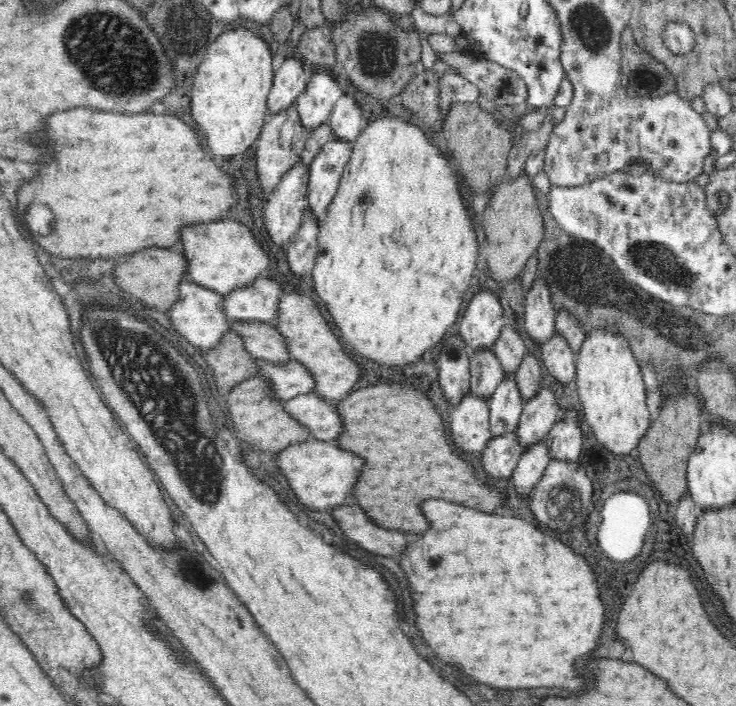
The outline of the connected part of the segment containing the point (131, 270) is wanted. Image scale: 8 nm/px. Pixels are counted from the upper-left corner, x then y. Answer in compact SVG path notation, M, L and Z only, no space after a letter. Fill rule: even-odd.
M171 245L167 248L148 246L148 248L118 258L118 264L114 268L114 278L120 288L118 291L121 294L122 292L128 294L136 302L142 302L144 306L152 310L166 312L178 296L176 284L180 284L183 279L182 274L186 270L186 259L181 252L180 245Z

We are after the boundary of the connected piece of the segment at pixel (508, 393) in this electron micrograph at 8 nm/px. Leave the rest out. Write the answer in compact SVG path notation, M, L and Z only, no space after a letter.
M515 375L507 376L488 401L489 430L493 439L517 430L524 405Z

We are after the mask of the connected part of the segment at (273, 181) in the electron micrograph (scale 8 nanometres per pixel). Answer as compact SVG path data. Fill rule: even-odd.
M294 106L267 117L259 138L256 141L255 148L256 168L259 172L258 180L260 180L260 188L262 188L260 198L264 194L270 194L276 188L284 173L287 173L287 170L290 170L300 160L309 131L302 125L302 121L300 121L300 117L298 117Z

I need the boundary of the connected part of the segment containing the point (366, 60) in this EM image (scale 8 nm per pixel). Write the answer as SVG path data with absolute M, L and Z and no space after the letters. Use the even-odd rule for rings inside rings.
M358 4L350 10L344 24L333 25L333 29L327 32L333 44L336 44L338 64L349 76L351 87L357 88L362 97L366 97L372 103L383 103L386 98L400 94L402 88L420 70L420 65L410 64L420 59L420 36L414 31L408 33L393 26L389 20L389 11L369 4L367 7Z

